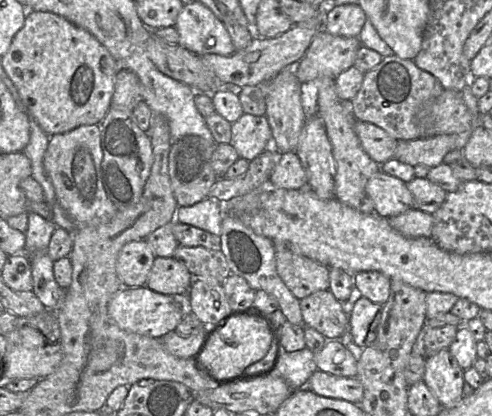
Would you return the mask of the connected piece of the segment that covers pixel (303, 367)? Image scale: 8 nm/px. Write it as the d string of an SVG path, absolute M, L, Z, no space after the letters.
M280 344L277 345L278 362L272 374L282 377L292 391L307 386L307 381L317 366L313 352L306 346L294 351L285 351Z

